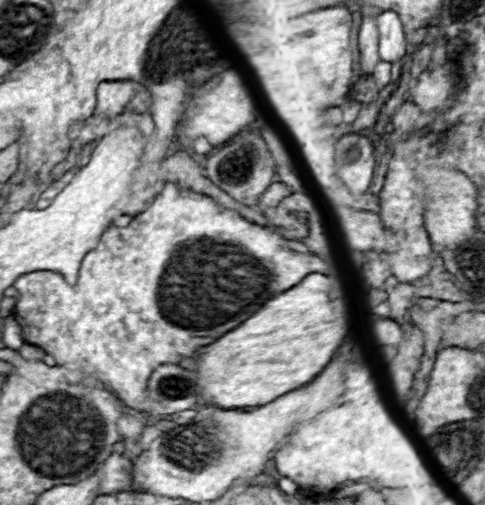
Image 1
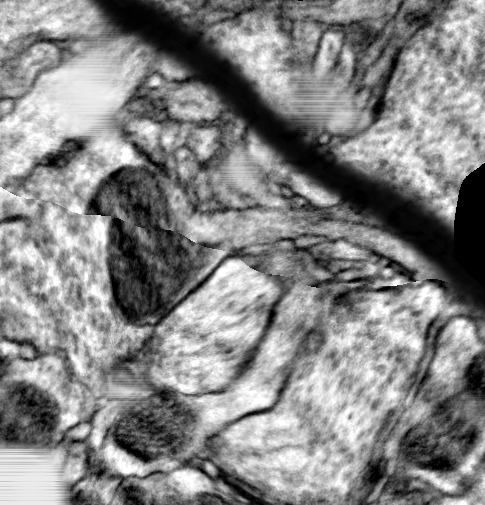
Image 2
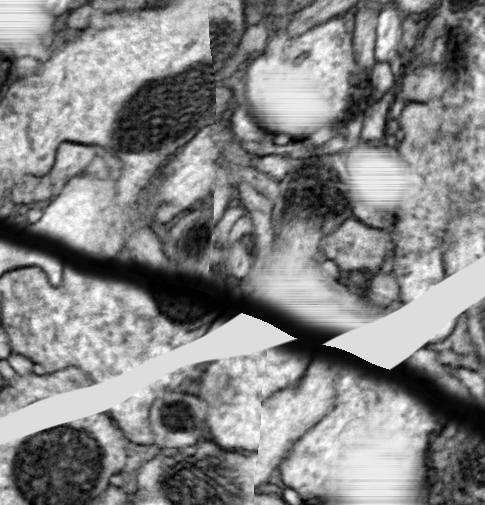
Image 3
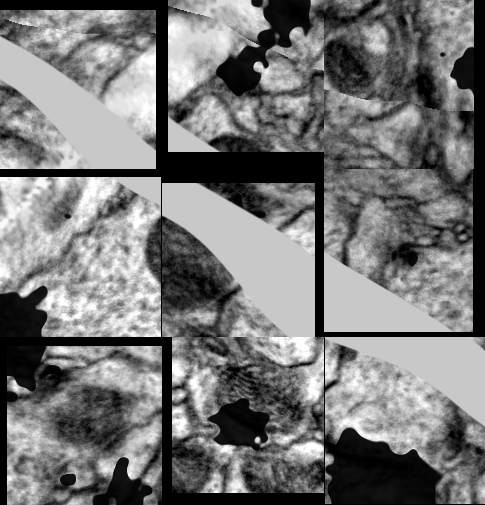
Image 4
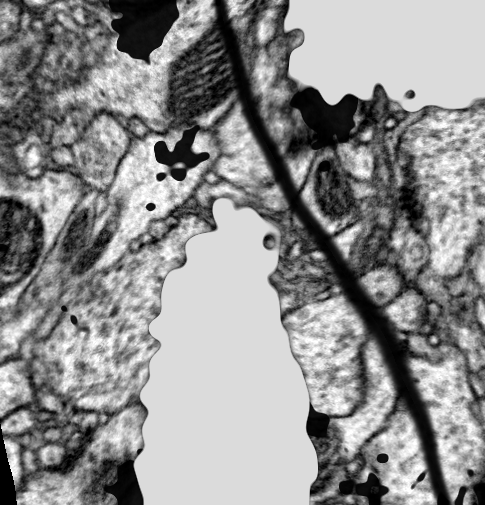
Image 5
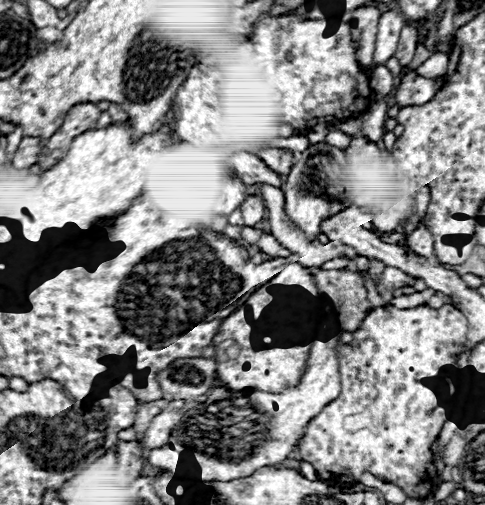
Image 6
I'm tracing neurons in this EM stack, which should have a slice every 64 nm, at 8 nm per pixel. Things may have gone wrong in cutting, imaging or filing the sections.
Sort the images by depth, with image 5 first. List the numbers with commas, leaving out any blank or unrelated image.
5, 4, 2, 6, 3, 1

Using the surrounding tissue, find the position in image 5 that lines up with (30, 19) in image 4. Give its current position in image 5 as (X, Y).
(85, 88)

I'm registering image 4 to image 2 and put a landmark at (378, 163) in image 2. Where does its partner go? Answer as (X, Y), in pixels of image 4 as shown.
(463, 0)

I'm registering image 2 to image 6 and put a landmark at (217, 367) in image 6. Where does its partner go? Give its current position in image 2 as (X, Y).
(145, 371)

